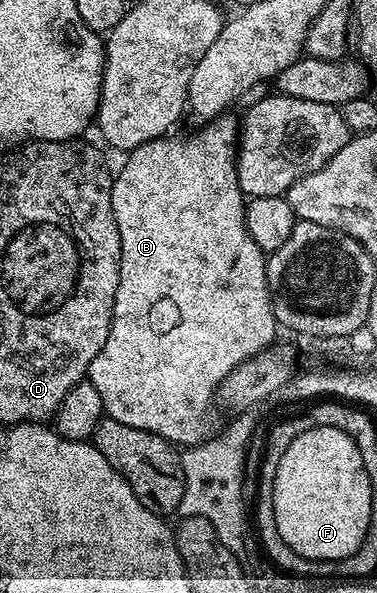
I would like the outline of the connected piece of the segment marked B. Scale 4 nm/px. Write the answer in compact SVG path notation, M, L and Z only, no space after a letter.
M219 115L215 117L214 120L205 122L201 127L198 127L202 129L196 130L191 137L182 138L170 135L157 137L156 140L141 145L139 149L129 150L127 157L130 158L123 163L122 170L120 170L119 173L117 170L116 176L114 177L114 186L112 187L112 211L114 212L114 218L116 219L116 227L120 231L120 247L122 248L122 258L120 259L120 283L116 287L114 314L112 315L112 323L110 324L110 330L108 331L108 339L104 343L100 355L96 355L96 359L92 359L88 379L92 383L92 387L96 387L96 391L100 391L102 408L106 417L116 419L128 427L136 427L137 429L143 429L149 433L160 435L165 441L171 442L178 447L199 445L203 441L207 441L215 436L216 428L214 429L213 405L214 401L216 405L216 394L218 388L222 385L223 379L226 378L237 365L244 363L249 357L255 357L258 353L261 353L263 349L271 348L271 346L275 344L274 336L276 336L277 333L280 333L280 326L278 322L274 320L274 308L270 302L270 288L268 287L268 279L266 278L267 254L263 253L260 247L256 247L252 235L248 235L248 227L246 226L247 198L244 196L240 183L238 182L238 138L240 136L240 121L237 116L235 118L230 116L231 115Z

